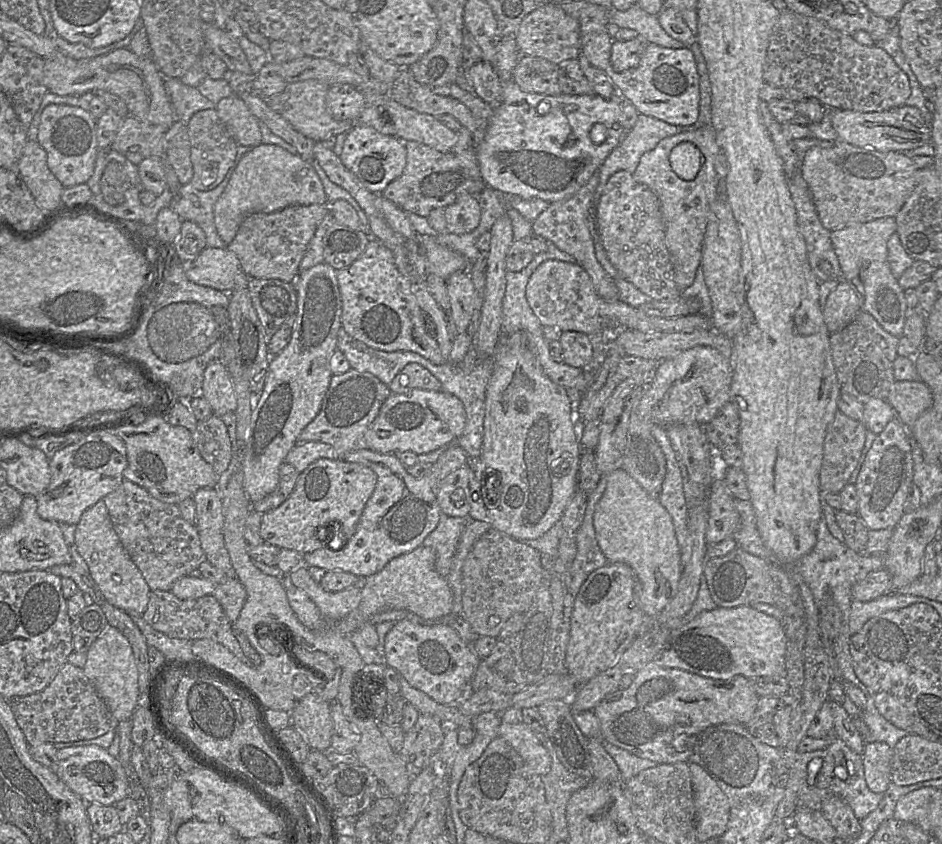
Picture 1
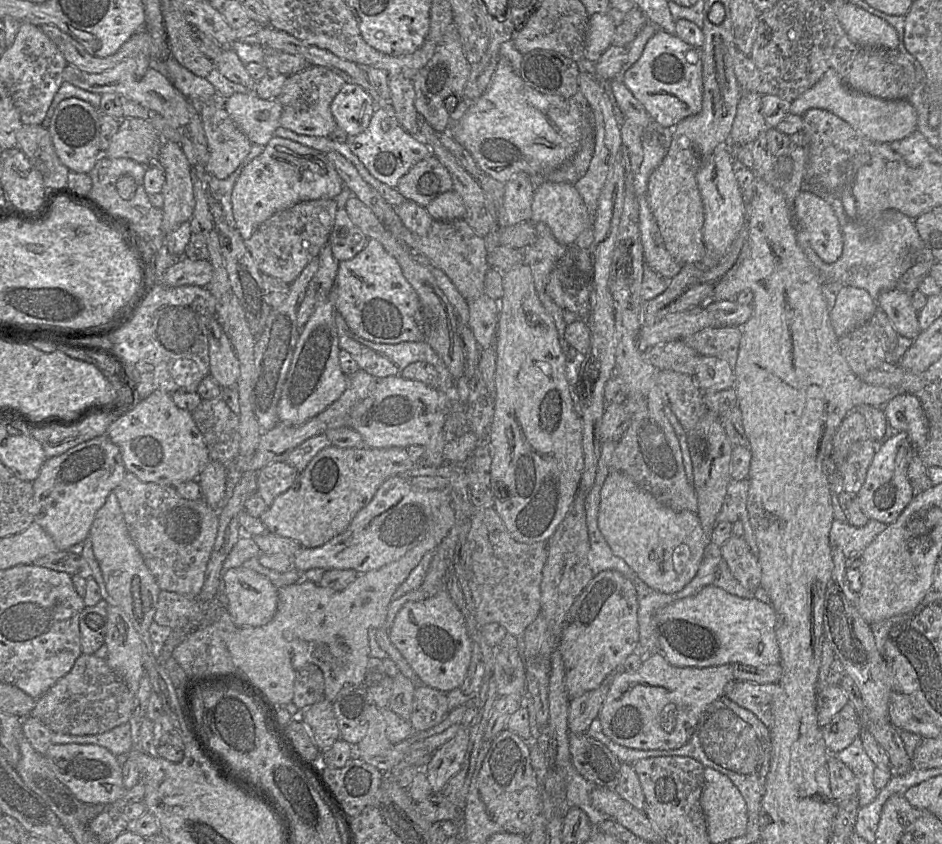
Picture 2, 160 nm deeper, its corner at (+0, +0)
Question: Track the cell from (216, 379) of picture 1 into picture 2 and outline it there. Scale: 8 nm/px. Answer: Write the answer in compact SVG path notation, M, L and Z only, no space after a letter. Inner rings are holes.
M212 318L208 324L208 342L209 374L222 388L236 384L240 375L239 360L217 318Z

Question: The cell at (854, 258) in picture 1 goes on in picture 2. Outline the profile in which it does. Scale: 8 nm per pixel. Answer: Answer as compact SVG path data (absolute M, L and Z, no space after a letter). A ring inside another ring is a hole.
M898 288L883 292L876 299L876 304L886 313L898 335L913 340L921 332L918 312L912 307L909 295L905 292Z

